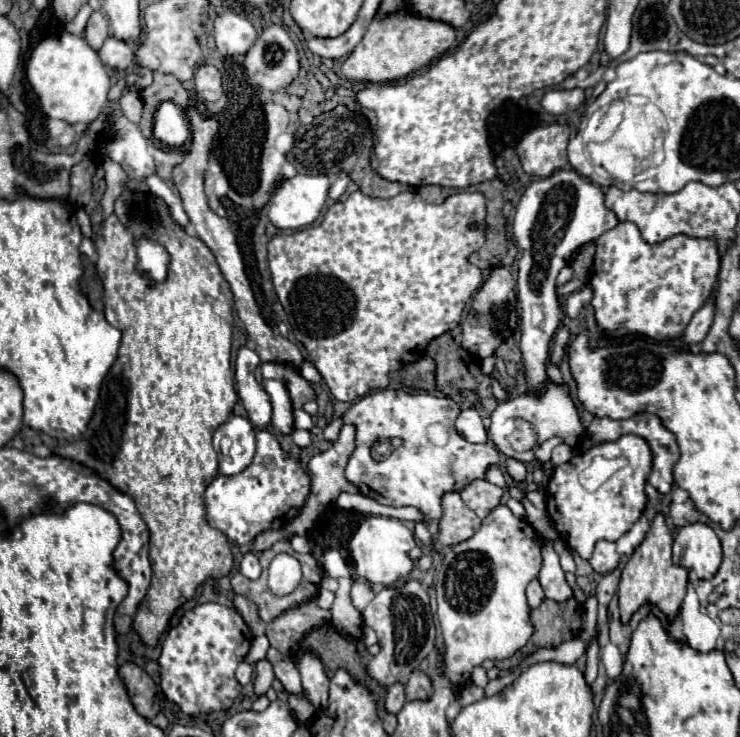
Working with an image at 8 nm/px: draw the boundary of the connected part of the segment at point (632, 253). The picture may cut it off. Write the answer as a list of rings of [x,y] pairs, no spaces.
[[[619,222],[613,230],[599,236],[595,240],[595,248],[597,252],[591,272],[591,286],[595,290],[595,296],[591,304],[595,308],[597,324],[607,336],[625,336],[635,332],[655,340],[681,336],[693,314],[705,304],[707,296],[713,292],[713,284],[717,282],[721,264],[717,244],[711,240],[699,240],[681,234],[651,246],[641,238],[639,228],[631,222]]]

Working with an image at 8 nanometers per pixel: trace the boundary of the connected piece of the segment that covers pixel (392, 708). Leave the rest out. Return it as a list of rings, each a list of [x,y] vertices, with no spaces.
[[[393,684],[389,690],[387,690],[387,696],[385,696],[385,710],[389,714],[397,714],[405,704],[405,692],[403,692],[403,684]]]

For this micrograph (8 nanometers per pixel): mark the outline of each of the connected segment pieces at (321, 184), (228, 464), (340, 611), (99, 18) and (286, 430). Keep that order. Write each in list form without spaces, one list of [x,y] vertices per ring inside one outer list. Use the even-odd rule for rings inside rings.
[[[297,174],[283,180],[267,204],[267,216],[279,230],[299,230],[313,224],[327,200],[329,178]]]
[[[231,416],[225,424],[221,424],[213,436],[213,446],[217,450],[219,458],[219,474],[225,476],[233,476],[243,472],[253,456],[255,456],[255,430],[251,426],[251,422],[243,416]],[[223,436],[229,436],[233,440],[229,456],[223,458],[221,450],[219,450],[219,440]]]
[[[341,578],[339,580],[339,590],[335,592],[335,604],[331,608],[333,626],[345,636],[361,638],[363,618],[361,618],[361,612],[351,602],[351,596],[349,596],[351,584],[353,584],[353,578]]]
[[[93,12],[89,22],[87,22],[87,26],[85,26],[85,34],[83,36],[85,36],[85,40],[87,40],[87,44],[91,48],[99,50],[101,44],[109,36],[109,22],[107,22],[107,18],[101,12]]]
[[[263,380],[263,388],[267,390],[273,406],[273,418],[271,426],[279,434],[291,434],[293,432],[293,404],[289,398],[289,392],[281,380]]]

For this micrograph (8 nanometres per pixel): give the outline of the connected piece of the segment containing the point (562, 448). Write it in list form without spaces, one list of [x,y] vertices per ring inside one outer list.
[[[559,444],[555,450],[553,450],[553,456],[551,456],[551,460],[559,466],[559,464],[565,464],[567,460],[571,460],[573,458],[573,448],[571,446],[567,446],[567,444]]]

